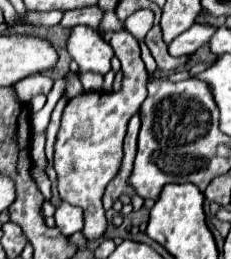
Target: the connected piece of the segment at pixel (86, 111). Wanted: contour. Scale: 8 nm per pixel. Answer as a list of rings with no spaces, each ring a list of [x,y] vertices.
[[[111,31],[101,33],[115,49],[115,55],[119,55],[121,67],[125,69],[125,85],[117,93],[105,93],[105,91],[85,91],[73,99],[69,99],[63,119],[61,119],[61,131],[57,133],[55,143],[55,171],[57,171],[57,189],[63,201],[77,205],[85,211],[85,227],[83,233],[89,241],[99,241],[105,237],[107,231],[107,217],[105,209],[101,205],[101,197],[105,193],[105,187],[109,181],[115,179],[115,175],[121,169],[123,161],[123,139],[127,133],[129,119],[139,111],[141,103],[147,97],[147,81],[149,73],[145,69],[145,63],[141,59],[141,49],[137,39],[127,31]]]

